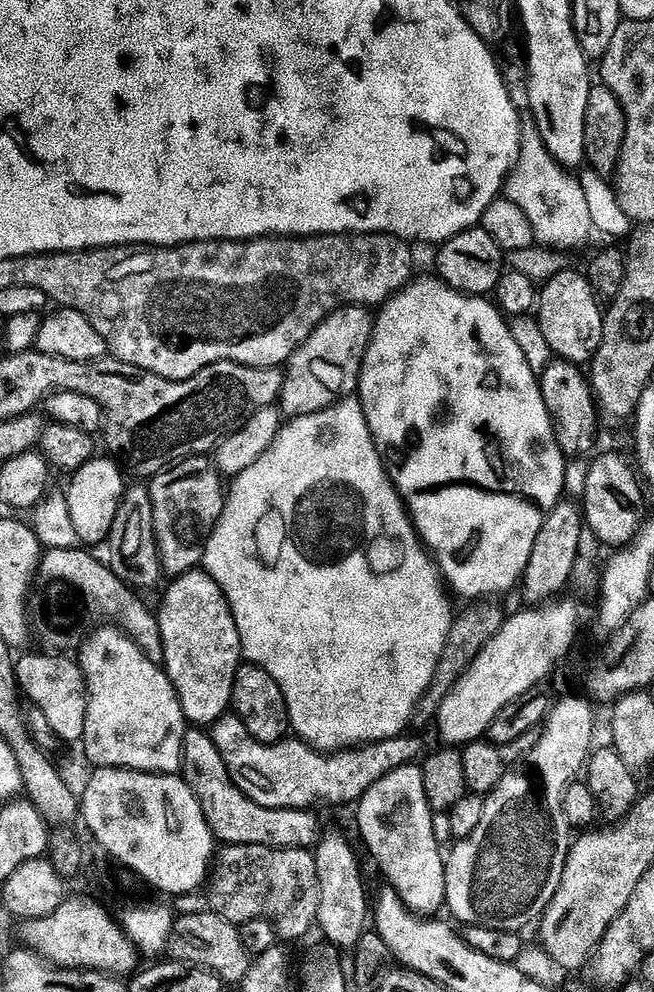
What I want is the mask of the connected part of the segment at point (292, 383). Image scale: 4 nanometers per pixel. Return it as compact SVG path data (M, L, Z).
M341 306L331 312L308 337L300 343L286 363L288 373L284 376L284 385L280 388L279 407L288 418L303 416L305 412L315 412L323 408L324 388L328 392L344 394L348 387L360 379L360 368L364 364L364 351L368 348L368 339L372 336L373 321L369 309L364 306Z

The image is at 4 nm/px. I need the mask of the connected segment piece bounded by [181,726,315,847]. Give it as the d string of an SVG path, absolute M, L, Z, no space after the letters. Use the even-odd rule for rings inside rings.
M189 727L184 734L182 746L182 774L193 788L204 808L204 814L213 833L221 843L264 844L272 847L295 847L304 838L315 837L314 820L309 813L285 806L264 808L253 797L247 797L232 783L228 765L221 752L212 742L212 737L199 727ZM314 834L314 835L313 835ZM221 839L221 840L220 840Z

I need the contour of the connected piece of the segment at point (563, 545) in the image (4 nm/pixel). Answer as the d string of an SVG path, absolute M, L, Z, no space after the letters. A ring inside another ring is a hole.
M557 503L544 518L538 538L534 538L534 548L530 550L530 560L522 577L525 605L540 606L551 601L573 579L580 552L580 539L586 536L586 521L581 509L572 504Z

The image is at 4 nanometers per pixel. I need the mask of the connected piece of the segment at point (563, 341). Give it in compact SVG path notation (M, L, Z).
M561 270L556 275L549 276L539 289L538 319L542 334L548 343L549 353L561 360L569 360L577 366L584 366L596 357L598 346L602 346L604 312L587 275L583 271L568 271Z

